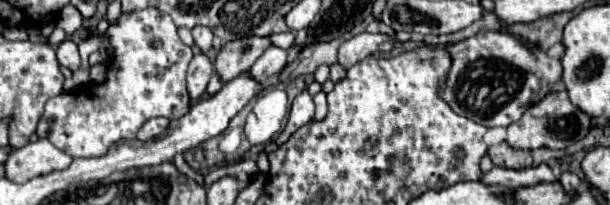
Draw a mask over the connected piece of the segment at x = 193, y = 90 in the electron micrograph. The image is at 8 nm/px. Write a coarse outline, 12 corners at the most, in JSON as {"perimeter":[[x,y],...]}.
{"perimeter":[[198,52],[188,68],[192,100],[206,92],[212,62]]}

